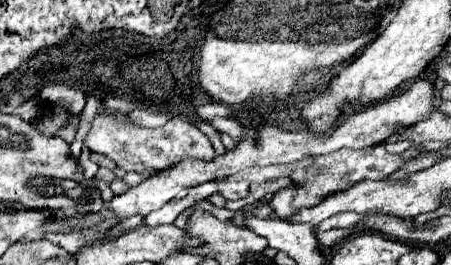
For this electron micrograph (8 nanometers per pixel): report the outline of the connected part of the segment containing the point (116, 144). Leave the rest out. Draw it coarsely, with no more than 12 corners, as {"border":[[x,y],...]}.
{"border":[[100,113],[84,145],[142,177],[184,159],[212,161],[182,119],[142,129]]}

